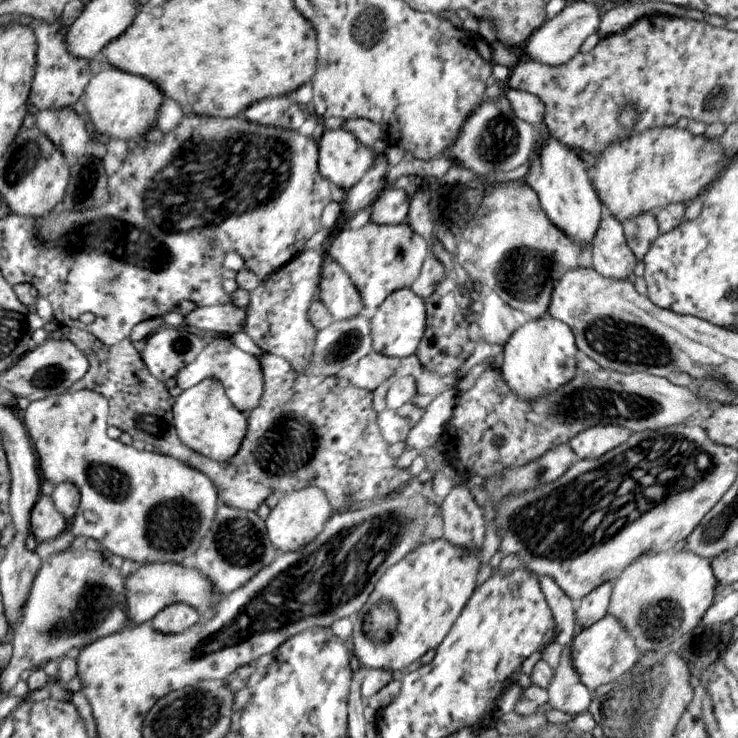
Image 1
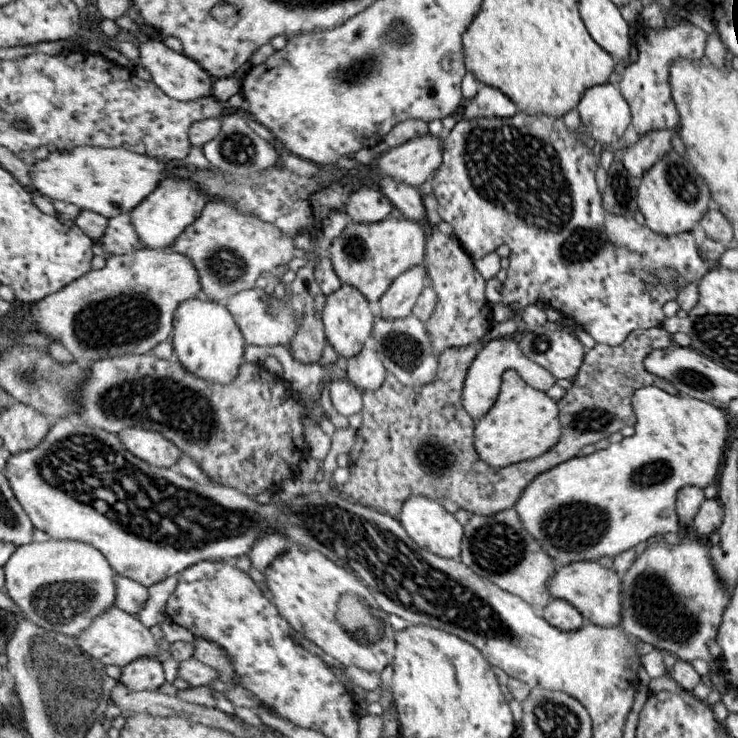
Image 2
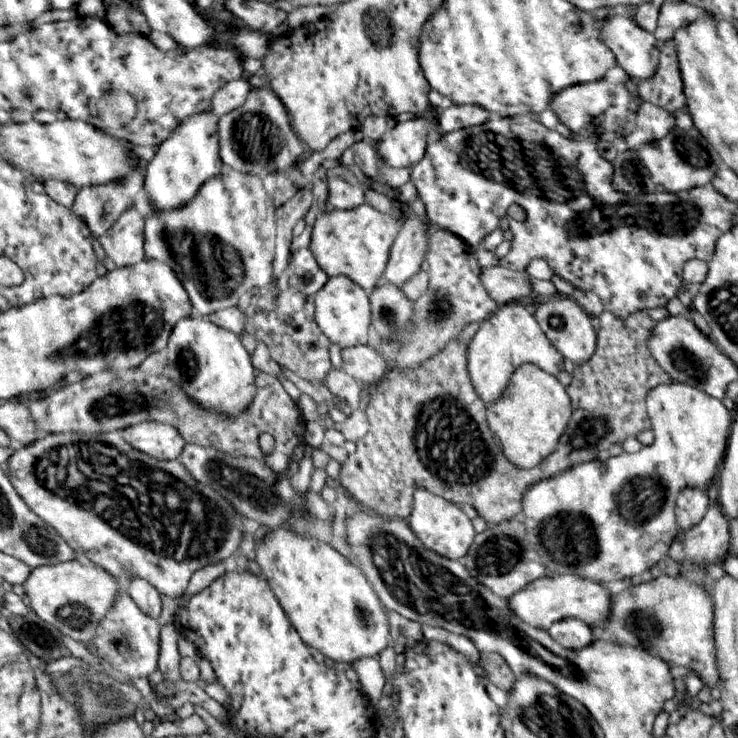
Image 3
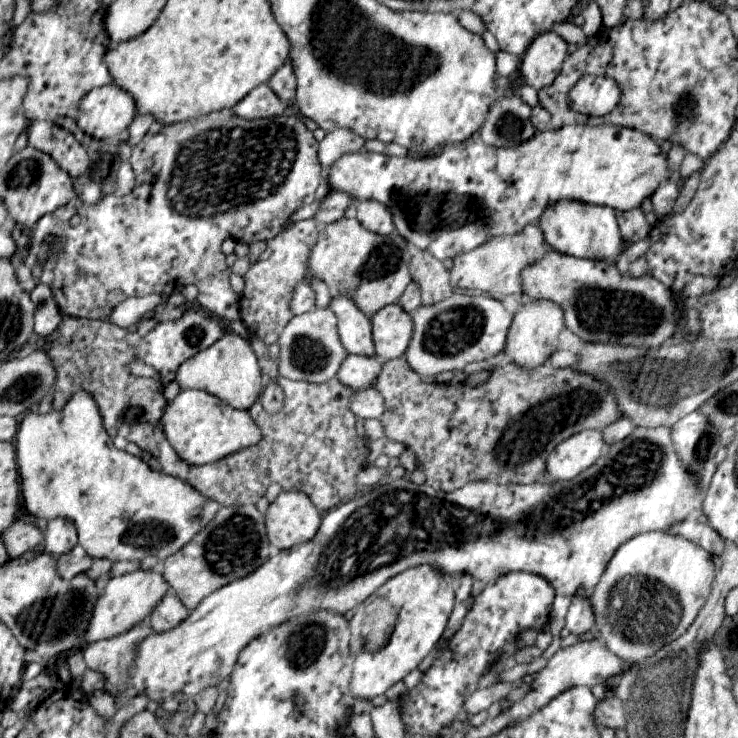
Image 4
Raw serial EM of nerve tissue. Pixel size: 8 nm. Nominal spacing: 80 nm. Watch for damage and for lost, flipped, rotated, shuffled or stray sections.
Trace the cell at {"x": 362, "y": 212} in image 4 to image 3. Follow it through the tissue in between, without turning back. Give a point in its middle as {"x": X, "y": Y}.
{"x": 341, "y": 195}

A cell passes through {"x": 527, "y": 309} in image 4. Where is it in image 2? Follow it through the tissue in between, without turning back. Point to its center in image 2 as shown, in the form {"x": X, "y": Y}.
{"x": 204, "y": 338}

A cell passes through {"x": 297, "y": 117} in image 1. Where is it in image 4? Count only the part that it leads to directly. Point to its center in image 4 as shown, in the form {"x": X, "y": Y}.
{"x": 262, "y": 102}

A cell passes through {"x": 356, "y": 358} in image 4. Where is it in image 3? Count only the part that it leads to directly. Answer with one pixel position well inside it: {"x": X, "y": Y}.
{"x": 364, "y": 363}

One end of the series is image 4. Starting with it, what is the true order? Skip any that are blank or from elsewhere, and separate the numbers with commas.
4, 2, 1, 3

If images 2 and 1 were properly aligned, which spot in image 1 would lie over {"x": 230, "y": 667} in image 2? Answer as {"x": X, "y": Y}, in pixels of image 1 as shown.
{"x": 490, "y": 690}

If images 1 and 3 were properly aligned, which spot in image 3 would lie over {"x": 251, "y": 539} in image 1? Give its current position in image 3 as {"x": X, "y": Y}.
{"x": 493, "y": 548}

